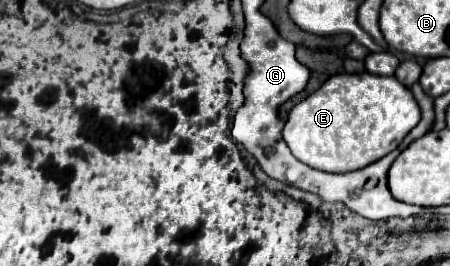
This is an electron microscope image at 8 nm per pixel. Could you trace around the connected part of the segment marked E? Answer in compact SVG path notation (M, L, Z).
M344 72L344 74L330 76L314 94L310 94L306 100L302 100L290 110L290 118L284 126L284 142L288 144L290 152L310 168L328 164L328 166L320 166L320 170L352 172L392 152L418 122L420 122L420 108L412 92L404 84L400 84L394 76L376 76L368 72L360 72L360 74Z

